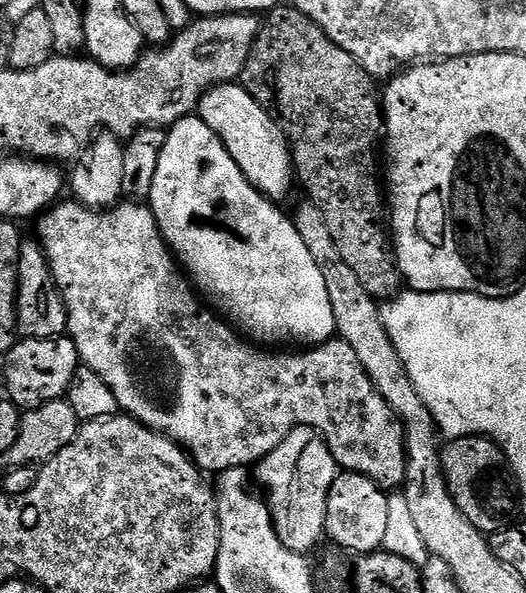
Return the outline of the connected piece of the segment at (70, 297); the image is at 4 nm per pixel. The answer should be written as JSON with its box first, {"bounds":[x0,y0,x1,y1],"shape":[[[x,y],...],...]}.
{"bounds":[36,201,404,489],"shape":[[[75,201],[64,202],[57,202],[55,206],[39,216],[40,224],[36,227],[37,233],[40,234],[38,242],[46,253],[56,287],[64,299],[68,314],[67,338],[74,341],[80,354],[81,364],[94,369],[94,373],[98,373],[98,377],[102,377],[102,381],[110,385],[110,393],[118,397],[118,405],[123,414],[179,445],[204,473],[209,473],[208,471],[219,473],[235,467],[251,468],[267,457],[282,442],[287,432],[293,431],[296,427],[312,427],[320,432],[326,445],[332,450],[337,468],[370,477],[385,489],[396,489],[403,484],[404,426],[401,425],[400,418],[386,405],[378,389],[374,389],[366,369],[362,369],[358,357],[354,357],[354,349],[350,349],[343,339],[333,337],[327,343],[321,343],[311,349],[296,349],[300,351],[294,352],[293,355],[279,355],[276,351],[259,351],[256,348],[259,346],[245,341],[235,330],[232,332],[222,320],[215,319],[208,311],[200,311],[200,303],[196,300],[197,292],[193,284],[182,274],[177,260],[170,254],[164,239],[161,238],[151,207],[140,201],[121,201],[111,209],[93,209],[83,207]]]}

